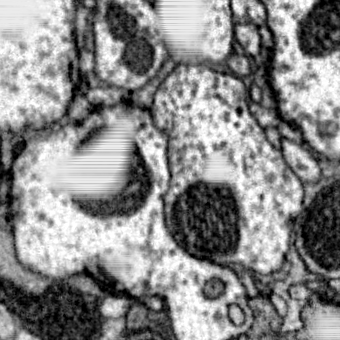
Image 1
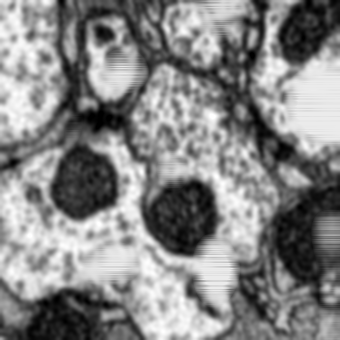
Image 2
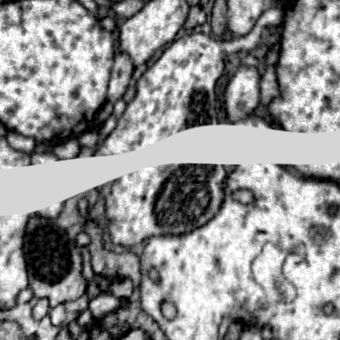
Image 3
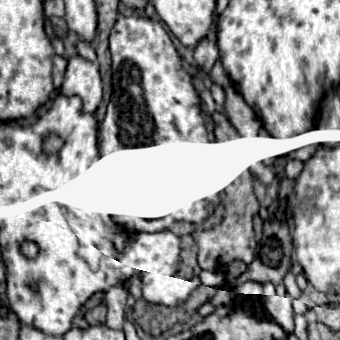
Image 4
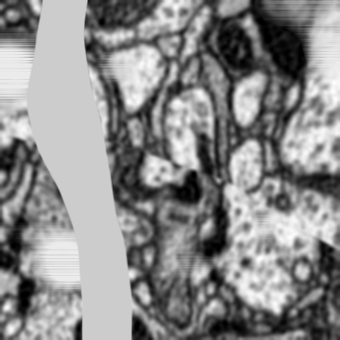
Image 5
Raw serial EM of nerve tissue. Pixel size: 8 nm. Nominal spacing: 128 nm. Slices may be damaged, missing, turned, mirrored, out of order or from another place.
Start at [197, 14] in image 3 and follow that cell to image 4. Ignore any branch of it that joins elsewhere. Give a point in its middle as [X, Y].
[135, 0]

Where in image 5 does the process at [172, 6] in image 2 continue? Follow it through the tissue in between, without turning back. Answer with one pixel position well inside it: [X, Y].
[135, 71]

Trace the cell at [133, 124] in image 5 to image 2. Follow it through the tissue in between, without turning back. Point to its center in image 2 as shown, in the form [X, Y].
[225, 73]

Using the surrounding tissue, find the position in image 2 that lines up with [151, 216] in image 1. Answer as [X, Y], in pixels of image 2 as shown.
[131, 220]

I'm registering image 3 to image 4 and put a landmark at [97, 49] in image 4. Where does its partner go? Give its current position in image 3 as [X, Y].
[224, 74]

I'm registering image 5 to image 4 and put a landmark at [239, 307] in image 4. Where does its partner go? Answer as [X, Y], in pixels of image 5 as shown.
[62, 307]

